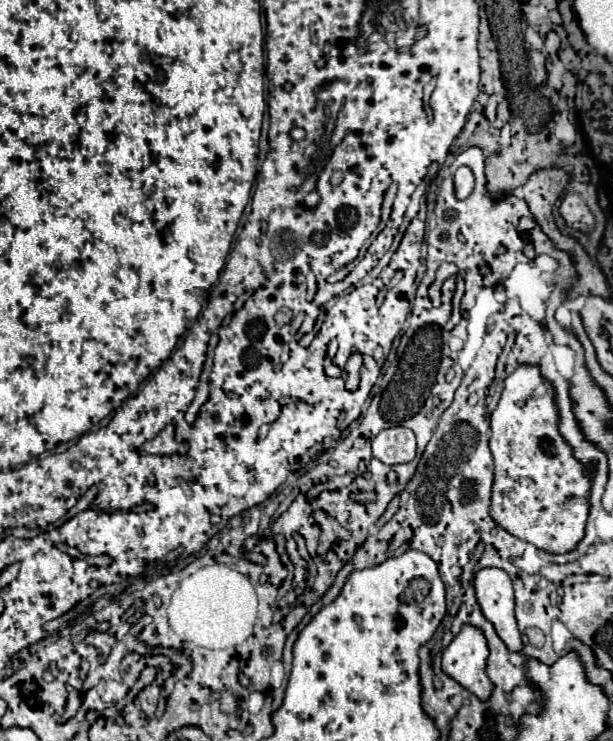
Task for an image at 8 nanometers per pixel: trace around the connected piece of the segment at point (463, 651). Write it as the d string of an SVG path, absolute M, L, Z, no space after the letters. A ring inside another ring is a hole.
M465 624L444 649L441 668L479 700L487 700L493 690L493 684L485 672L488 656L489 646L481 628Z

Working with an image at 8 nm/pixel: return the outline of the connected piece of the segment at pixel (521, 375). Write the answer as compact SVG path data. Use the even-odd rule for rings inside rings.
M523 364L519 366L507 380L505 380L505 388L503 388L503 396L499 400L499 406L497 406L497 412L491 414L491 440L489 440L489 448L491 448L491 454L493 454L493 460L495 460L495 482L493 482L493 498L491 498L491 518L501 526L505 528L509 534L529 542L529 544L535 544L537 548L545 550L545 552L553 552L553 554L563 554L563 552L569 552L577 546L577 542L583 538L583 532L585 532L585 522L587 522L587 514L589 514L589 488L591 488L591 480L587 480L585 472L587 468L583 468L583 464L579 464L573 456L571 456L571 446L559 436L557 432L557 422L559 422L559 414L557 414L557 408L553 404L553 390L551 386L547 386L549 392L539 394L539 390L543 388L543 378L539 376L539 368L531 368L529 364Z

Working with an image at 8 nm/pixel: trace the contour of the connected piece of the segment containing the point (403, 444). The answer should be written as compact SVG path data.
M393 426L381 430L371 442L373 456L383 464L405 464L415 458L415 434L409 428Z

